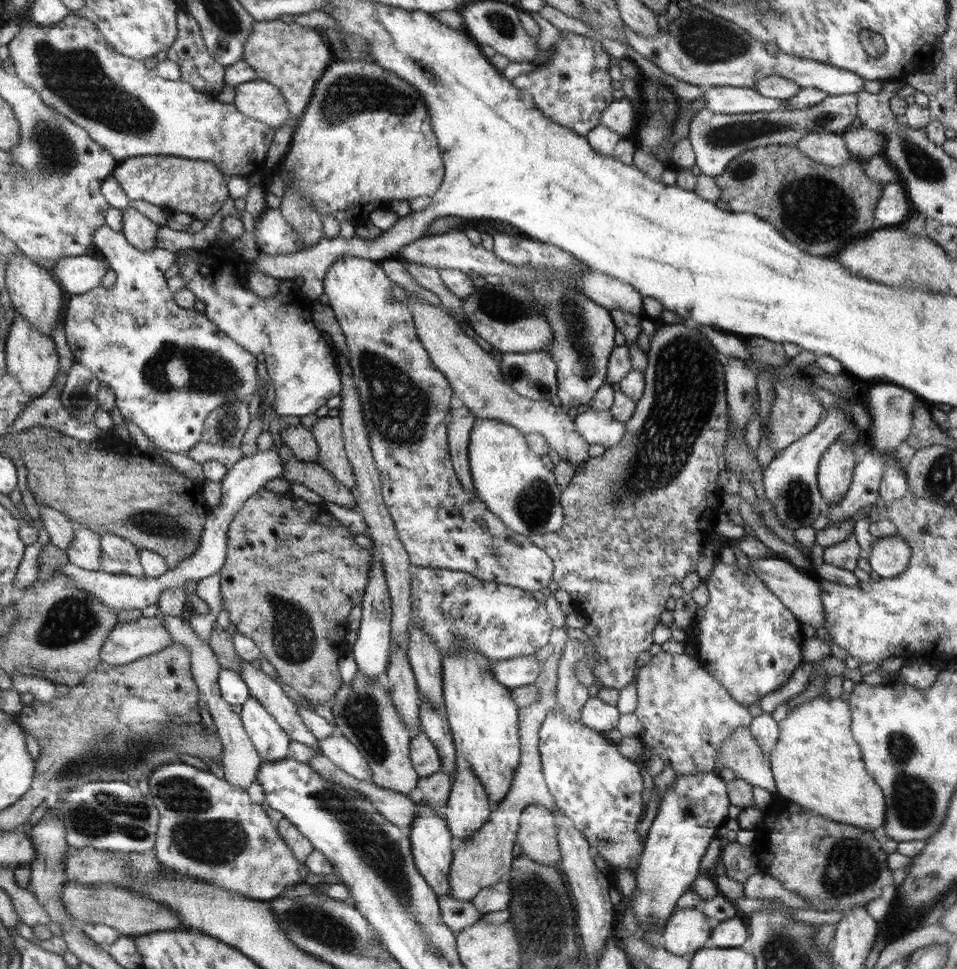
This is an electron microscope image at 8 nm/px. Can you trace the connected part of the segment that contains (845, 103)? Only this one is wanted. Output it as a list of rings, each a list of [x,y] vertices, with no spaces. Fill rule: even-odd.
[[[859,94],[826,95],[826,98],[808,108],[771,110],[752,114],[722,115],[704,107],[690,121],[687,139],[695,152],[695,164],[706,176],[716,178],[726,165],[741,152],[766,145],[794,145],[810,133],[846,133],[857,117]]]

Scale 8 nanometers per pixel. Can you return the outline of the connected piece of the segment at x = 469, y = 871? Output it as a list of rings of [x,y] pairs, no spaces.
[[[554,627],[550,642],[553,653],[548,662],[543,663],[541,673],[534,684],[539,688],[539,699],[530,704],[530,710],[521,712],[521,764],[514,773],[513,784],[508,794],[493,808],[489,822],[458,844],[454,849],[452,869],[450,870],[450,896],[456,900],[472,900],[484,888],[488,888],[507,878],[514,860],[514,846],[517,846],[518,829],[521,826],[521,815],[528,806],[544,806],[546,810],[558,810],[555,798],[545,781],[544,767],[541,765],[539,730],[547,712],[554,710],[557,704],[555,686],[557,668],[561,657],[562,644],[567,640],[565,627]]]

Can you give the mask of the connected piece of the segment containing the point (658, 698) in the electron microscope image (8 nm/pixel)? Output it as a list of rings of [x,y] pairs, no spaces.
[[[661,651],[657,655],[651,655],[651,659],[644,666],[638,667],[634,683],[637,688],[637,707],[633,713],[644,727],[640,741],[644,749],[658,753],[664,764],[670,764],[678,775],[718,772],[721,768],[717,762],[720,745],[738,727],[748,727],[752,720],[748,709],[735,701],[721,682],[718,682],[697,659],[685,652],[672,655]]]

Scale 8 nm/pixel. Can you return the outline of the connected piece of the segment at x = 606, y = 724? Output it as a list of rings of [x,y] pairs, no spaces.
[[[597,696],[590,697],[579,710],[579,720],[602,733],[617,728],[620,711],[617,706],[606,704]]]

